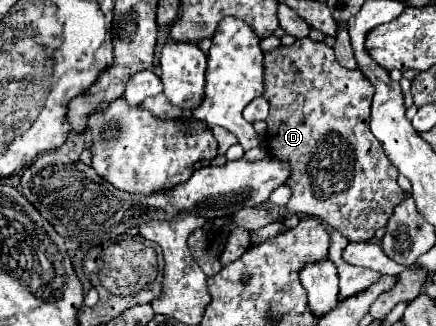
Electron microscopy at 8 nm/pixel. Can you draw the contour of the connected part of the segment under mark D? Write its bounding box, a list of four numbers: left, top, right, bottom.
[264,38,406,298]

